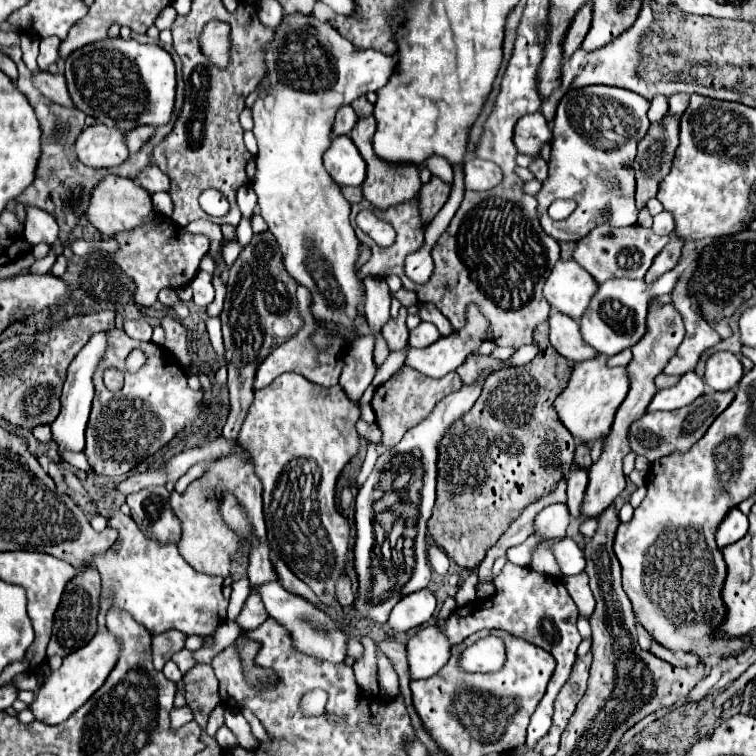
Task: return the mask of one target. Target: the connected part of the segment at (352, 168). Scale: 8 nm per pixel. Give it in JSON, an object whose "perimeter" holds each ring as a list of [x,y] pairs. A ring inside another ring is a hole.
{"perimeter":[[[349,136],[333,138],[323,164],[339,186],[359,186],[365,180],[365,162]]]}

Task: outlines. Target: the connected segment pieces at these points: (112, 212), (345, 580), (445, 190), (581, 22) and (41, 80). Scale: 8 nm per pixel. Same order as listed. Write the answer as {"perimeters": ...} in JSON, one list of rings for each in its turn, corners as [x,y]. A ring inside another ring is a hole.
{"perimeters":[[[[107,174],[91,194],[89,210],[85,212],[87,220],[105,236],[113,236],[121,230],[131,230],[133,226],[139,226],[141,222],[153,218],[153,204],[151,204],[151,194],[145,192],[135,180]]],[[[343,576],[337,582],[337,600],[341,602],[341,606],[351,606],[353,604],[353,590],[351,590],[349,576]]],[[[433,176],[427,184],[423,184],[419,192],[419,210],[425,222],[431,222],[433,216],[443,208],[443,204],[449,198],[449,192],[451,192],[451,186],[437,176]]],[[[585,4],[575,14],[575,18],[571,20],[569,30],[567,30],[565,38],[563,38],[563,56],[565,58],[569,58],[581,46],[587,30],[589,30],[589,26],[591,26],[591,4]]],[[[59,70],[57,74],[49,74],[49,72],[35,72],[35,86],[53,102],[67,106],[67,108],[75,108],[73,100],[69,98],[69,90],[65,86],[65,76],[63,70]]]]}

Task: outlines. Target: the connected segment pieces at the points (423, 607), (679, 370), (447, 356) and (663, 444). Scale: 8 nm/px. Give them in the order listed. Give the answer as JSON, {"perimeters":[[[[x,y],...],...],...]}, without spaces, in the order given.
{"perimeters":[[[[429,588],[419,590],[417,594],[409,594],[409,598],[401,598],[395,604],[389,616],[389,624],[395,632],[407,632],[409,628],[421,626],[429,622],[435,612],[435,596]]],[[[683,272],[673,290],[673,304],[679,310],[685,324],[685,338],[677,348],[675,356],[669,360],[669,364],[663,370],[665,374],[673,374],[673,376],[681,376],[693,370],[697,366],[701,352],[715,346],[721,340],[719,334],[693,310],[693,304],[687,294],[687,280],[689,280],[689,272]]],[[[469,306],[467,308],[467,326],[461,330],[461,332],[453,332],[445,338],[439,338],[437,342],[433,342],[431,346],[427,348],[411,348],[407,346],[407,358],[405,358],[405,364],[419,370],[421,374],[425,376],[431,376],[431,378],[443,378],[445,374],[453,372],[457,366],[461,366],[465,362],[465,358],[469,354],[473,354],[479,344],[483,342],[485,338],[485,328],[487,328],[487,320],[485,316],[477,310],[477,306]]],[[[705,390],[703,398],[697,402],[691,402],[689,406],[683,406],[681,410],[669,410],[669,412],[645,412],[641,418],[635,422],[635,432],[629,436],[629,446],[631,452],[645,456],[649,462],[655,462],[675,450],[689,450],[713,424],[713,420],[731,404],[735,392],[715,392],[715,390]]]]}

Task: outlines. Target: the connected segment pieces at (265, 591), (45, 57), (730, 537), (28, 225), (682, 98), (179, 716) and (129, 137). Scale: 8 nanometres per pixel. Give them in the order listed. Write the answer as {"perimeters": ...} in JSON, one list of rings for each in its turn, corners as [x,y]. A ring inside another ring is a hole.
{"perimeters":[[[[267,582],[267,584],[257,586],[257,594],[261,596],[269,616],[275,618],[277,622],[281,622],[289,630],[297,650],[317,656],[317,658],[323,658],[327,662],[343,662],[345,660],[345,630],[341,628],[339,620],[333,620],[325,612],[311,606],[307,600],[303,600],[295,594],[289,594],[279,582]]],[[[49,36],[49,38],[41,38],[41,46],[39,46],[39,70],[47,70],[49,64],[57,62],[59,58],[59,44],[61,40],[57,36]]],[[[739,508],[729,510],[727,518],[723,518],[723,522],[717,528],[717,546],[723,548],[727,544],[737,542],[739,538],[743,538],[747,534],[747,528],[749,528],[747,516]]],[[[25,206],[25,230],[23,236],[33,246],[39,242],[53,244],[57,240],[57,222],[55,218],[37,206]]],[[[673,94],[667,98],[669,100],[669,112],[677,118],[681,118],[681,114],[685,112],[687,104],[689,104],[689,96],[687,94]]],[[[187,706],[175,708],[175,710],[171,712],[171,724],[173,724],[173,728],[179,728],[179,726],[191,722],[191,720],[193,720],[193,714],[191,714],[191,710],[189,710]]],[[[139,126],[139,128],[133,128],[133,130],[127,130],[125,132],[125,142],[127,142],[127,148],[131,152],[137,152],[151,136],[153,136],[155,128],[153,126]]]]}

